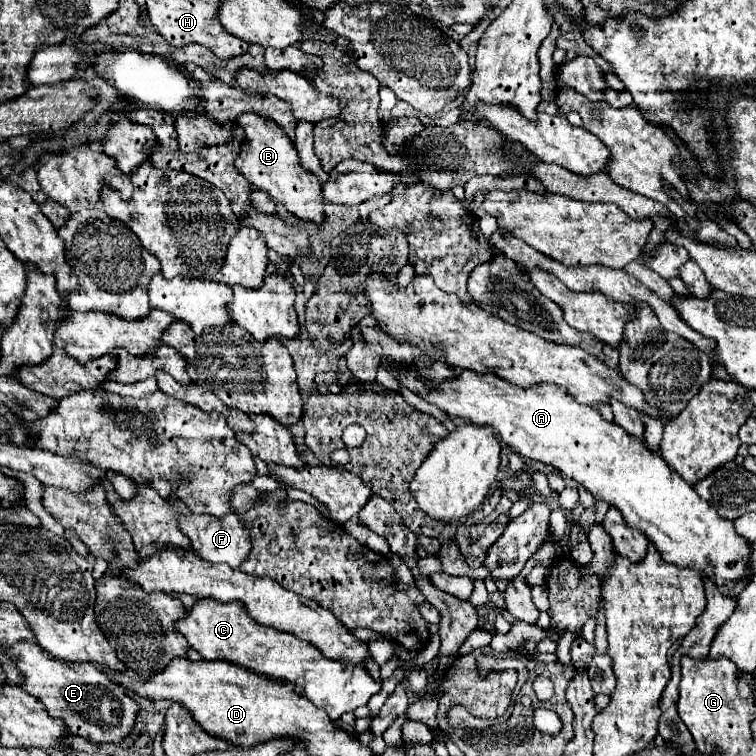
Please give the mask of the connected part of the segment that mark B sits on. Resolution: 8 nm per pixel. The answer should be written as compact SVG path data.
M255 113L239 117L239 125L245 129L247 137L247 143L239 155L239 171L245 175L245 179L253 187L265 191L275 203L285 205L287 211L297 219L321 225L325 221L321 181L301 167L299 153L283 129L279 129L279 125L271 125L263 117L255 117Z

